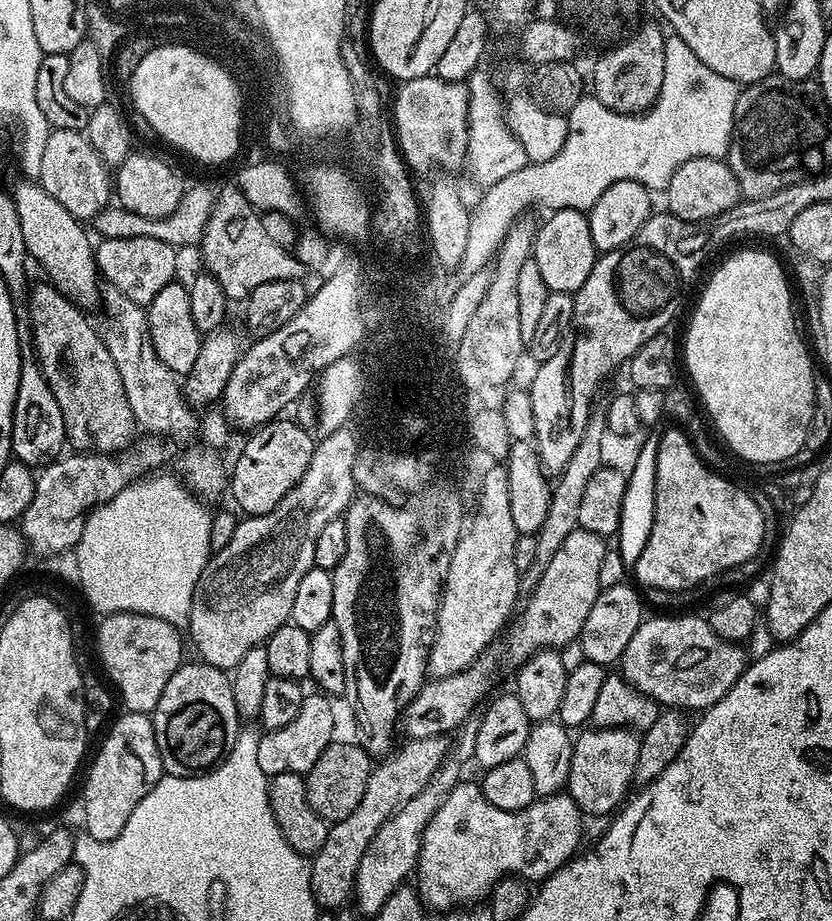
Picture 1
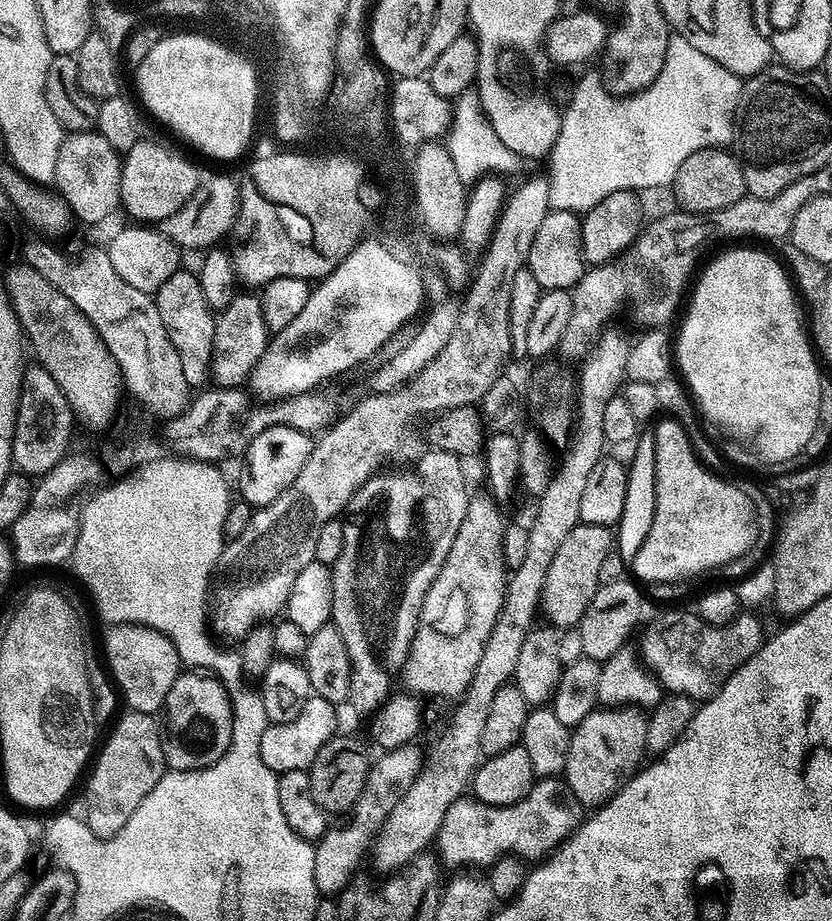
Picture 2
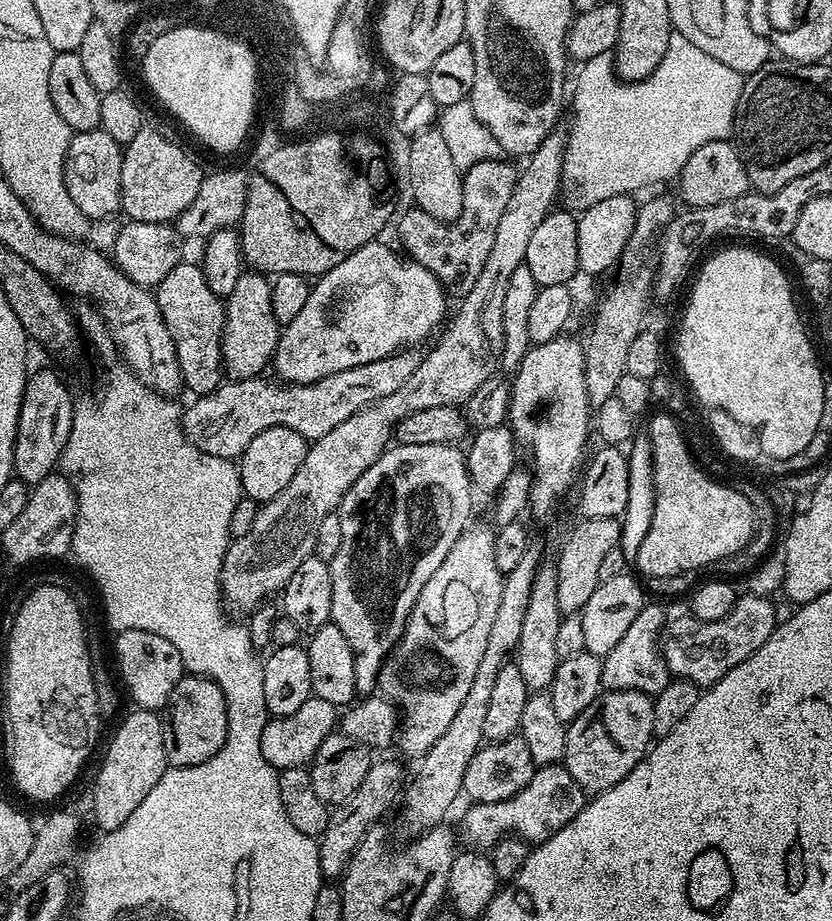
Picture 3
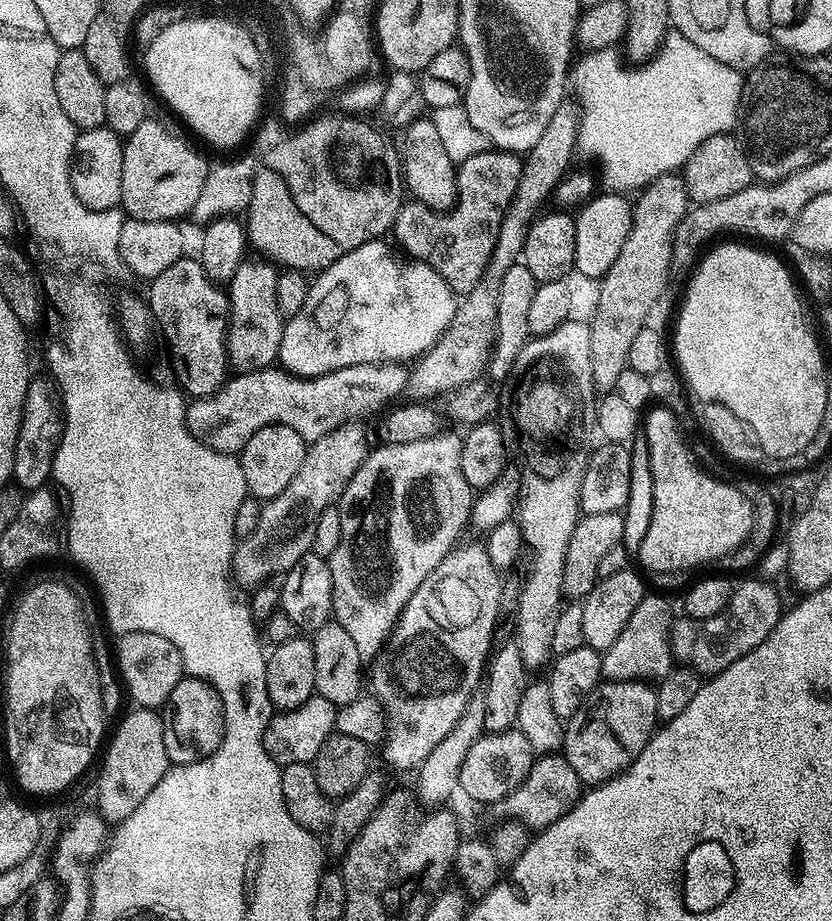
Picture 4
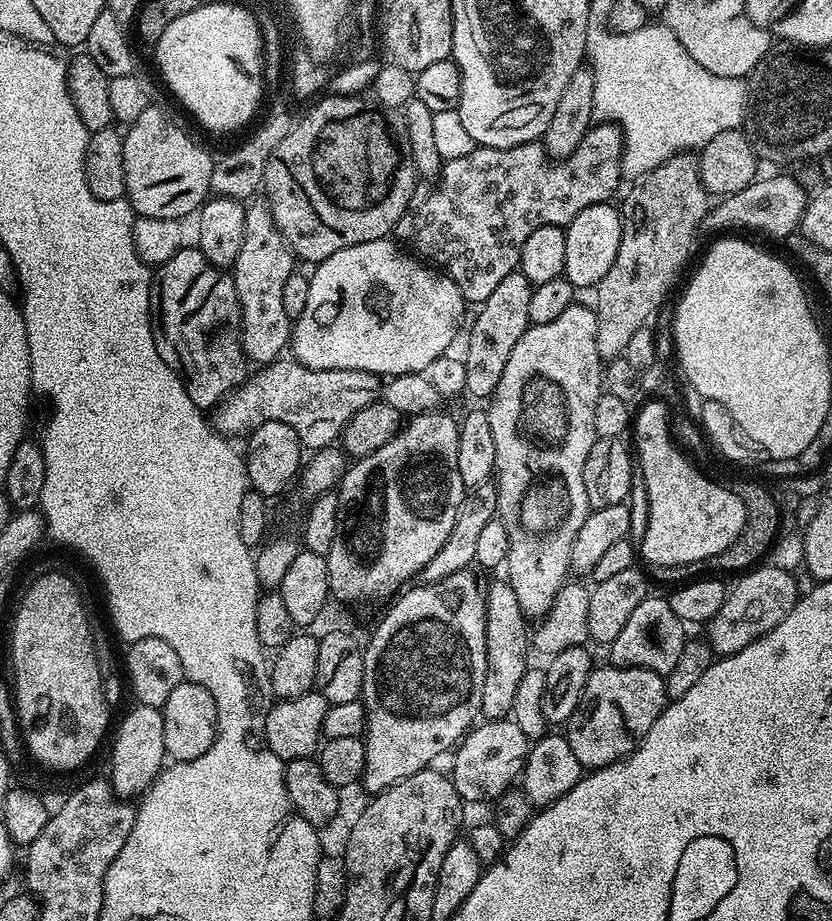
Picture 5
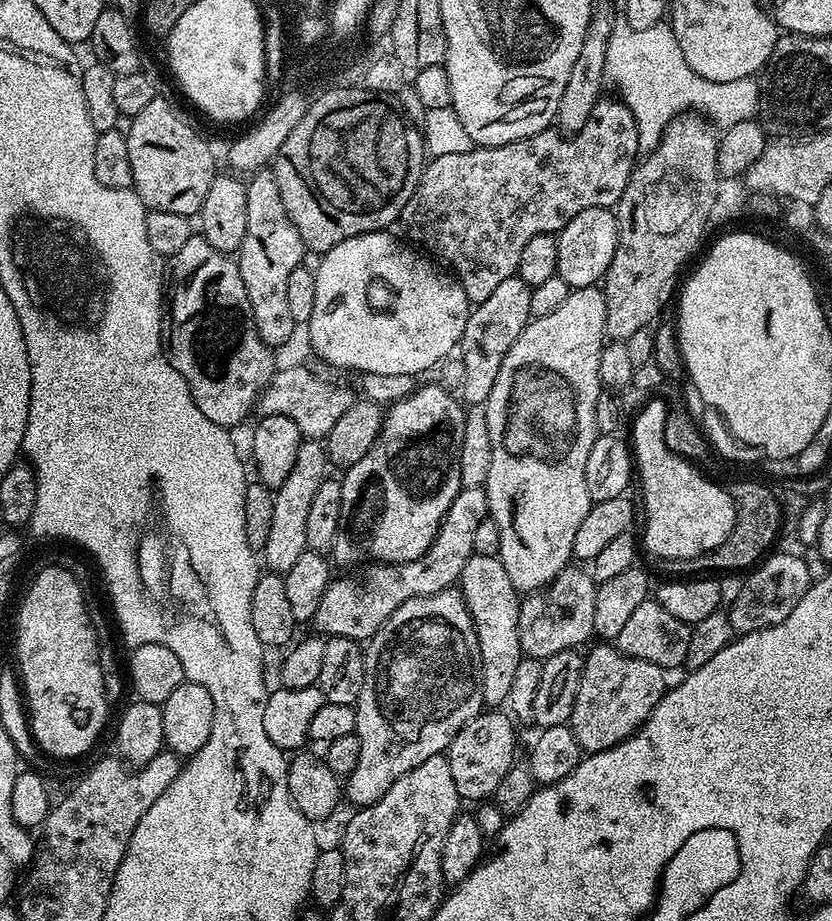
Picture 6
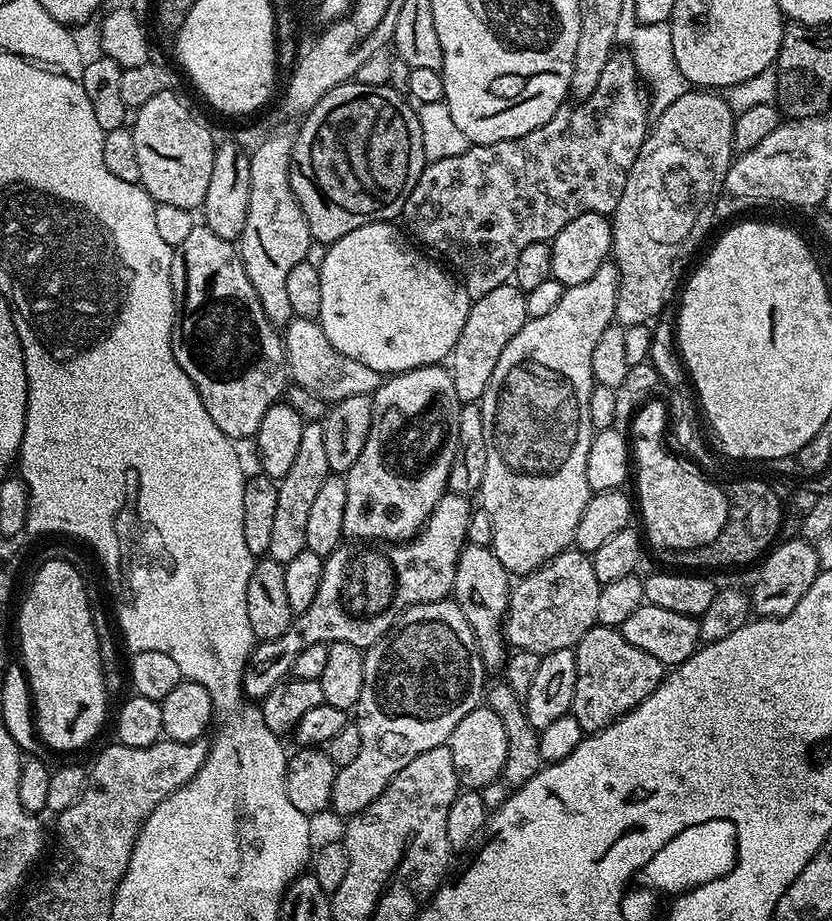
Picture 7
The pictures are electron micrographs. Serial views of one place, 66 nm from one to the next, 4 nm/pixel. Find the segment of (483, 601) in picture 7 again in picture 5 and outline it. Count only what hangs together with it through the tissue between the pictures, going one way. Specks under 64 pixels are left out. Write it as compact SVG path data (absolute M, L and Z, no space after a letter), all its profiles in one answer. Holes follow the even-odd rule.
M500 578L492 585L487 585L484 594L486 610L486 678L482 681L482 706L480 716L484 720L502 720L511 713L514 706L514 694L522 674L530 666L530 624L524 615L518 598L508 584ZM528 623L528 624L527 624Z

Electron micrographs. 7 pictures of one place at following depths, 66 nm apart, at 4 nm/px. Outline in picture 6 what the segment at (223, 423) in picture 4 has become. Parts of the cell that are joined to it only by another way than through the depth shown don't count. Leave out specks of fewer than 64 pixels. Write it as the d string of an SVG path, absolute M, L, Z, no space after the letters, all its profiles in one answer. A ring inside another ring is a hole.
M281 367L266 387L258 401L260 416L282 414L282 418L290 418L294 426L298 426L301 437L309 441L323 441L334 430L334 422L350 410L354 402L354 395L348 388L339 388L328 380L319 380L308 368Z

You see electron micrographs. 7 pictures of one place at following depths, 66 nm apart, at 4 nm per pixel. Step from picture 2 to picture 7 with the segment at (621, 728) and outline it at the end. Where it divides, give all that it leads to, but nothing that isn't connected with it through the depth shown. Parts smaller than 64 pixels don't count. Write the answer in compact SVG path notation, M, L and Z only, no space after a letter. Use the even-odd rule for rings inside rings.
M597 624L589 630L574 649L578 666L578 682L574 686L574 702L571 716L578 718L578 726L582 726L585 734L601 732L615 720L620 719L631 710L637 708L658 686L666 675L666 666L654 658L654 654L646 654L646 650L638 650L638 646L630 646L626 638L622 638L619 628L608 628Z

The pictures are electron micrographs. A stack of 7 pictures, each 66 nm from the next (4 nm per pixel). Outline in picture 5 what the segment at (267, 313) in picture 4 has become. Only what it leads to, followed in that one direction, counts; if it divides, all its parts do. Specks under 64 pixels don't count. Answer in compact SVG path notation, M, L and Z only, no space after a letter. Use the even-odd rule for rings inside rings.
M249 203L244 209L244 241L242 250L238 250L236 263L232 265L232 281L240 295L240 337L244 352L253 365L263 366L274 360L281 359L280 352L289 347L292 339L292 326L294 321L286 314L282 293L286 287L286 278L294 271L294 257L291 248L282 238L282 234L276 228L272 217L272 209L267 203Z

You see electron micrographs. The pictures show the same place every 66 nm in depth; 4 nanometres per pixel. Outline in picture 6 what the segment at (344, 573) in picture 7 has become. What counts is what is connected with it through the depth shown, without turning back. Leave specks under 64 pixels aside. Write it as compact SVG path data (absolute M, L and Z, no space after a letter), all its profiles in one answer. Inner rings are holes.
M461 488L442 518L438 534L424 556L408 560L404 564L375 563L364 566L353 576L337 575L328 583L322 602L318 602L315 631L325 637L341 636L357 642L367 641L406 602L415 596L425 596L453 587L462 574L462 566L474 554L474 533L476 527L489 519L486 490L482 488Z

